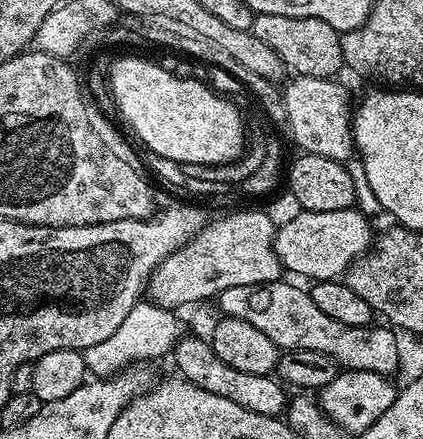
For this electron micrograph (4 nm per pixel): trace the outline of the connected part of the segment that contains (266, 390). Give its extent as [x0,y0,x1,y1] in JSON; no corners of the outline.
[174,336,289,418]

